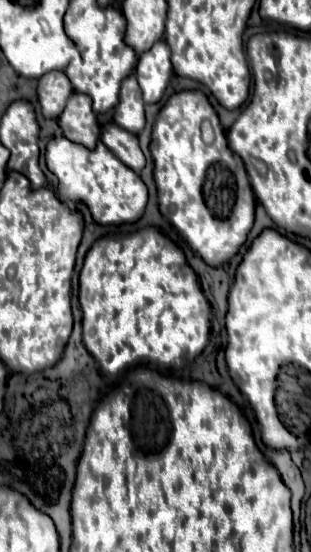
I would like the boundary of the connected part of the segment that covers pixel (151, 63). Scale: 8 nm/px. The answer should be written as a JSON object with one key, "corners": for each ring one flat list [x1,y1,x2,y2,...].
{"corners":[[156,41,148,51,138,55,138,63,134,67,136,79,140,83,142,95,146,103,156,103,170,81,172,75,172,63,170,63,170,49,166,47,166,41]]}

